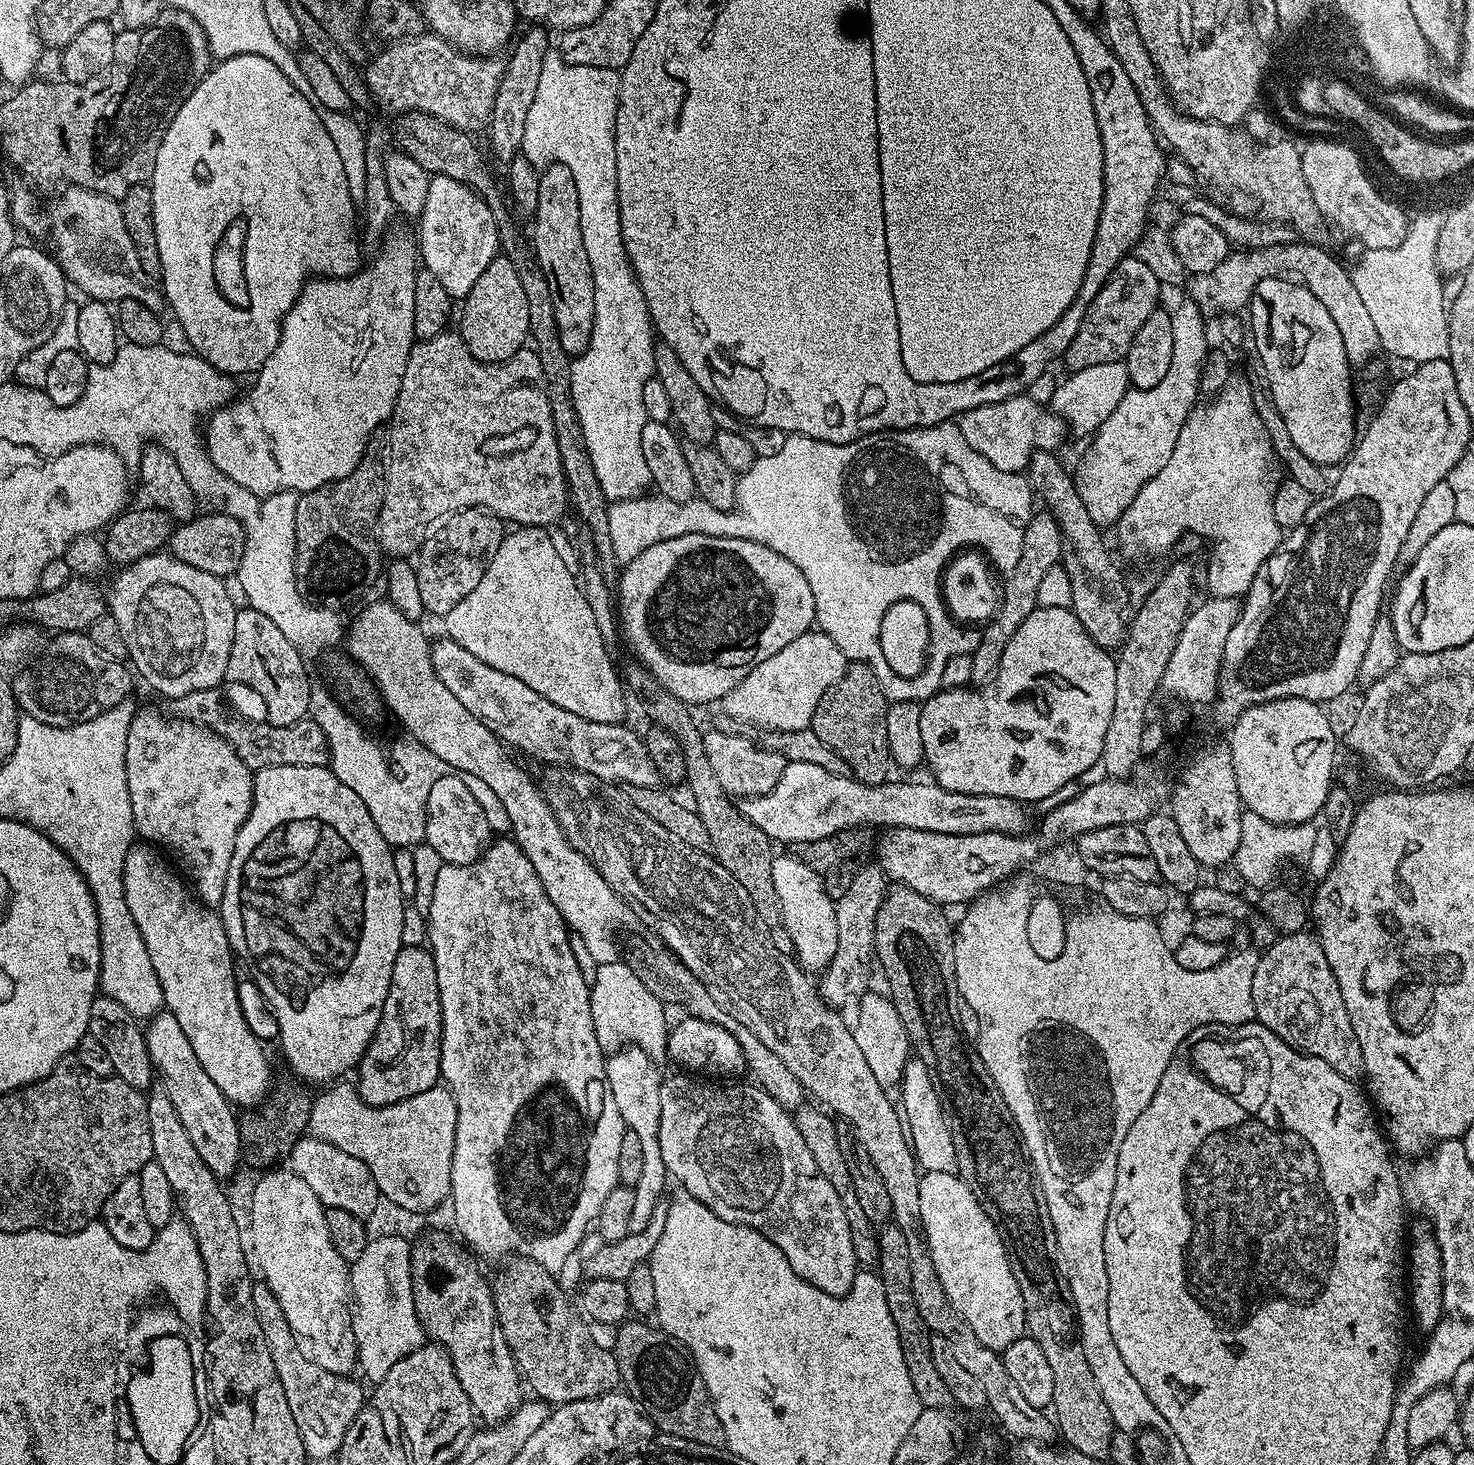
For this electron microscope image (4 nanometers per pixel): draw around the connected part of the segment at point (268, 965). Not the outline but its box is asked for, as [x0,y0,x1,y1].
[218,766,406,1085]

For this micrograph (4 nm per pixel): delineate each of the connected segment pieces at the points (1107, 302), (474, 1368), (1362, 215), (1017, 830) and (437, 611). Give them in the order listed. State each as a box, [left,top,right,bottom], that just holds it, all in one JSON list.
[[1063,254,1161,373],[412,1232,522,1425],[1302,138,1409,249],[738,760,1029,846],[420,508,506,618]]

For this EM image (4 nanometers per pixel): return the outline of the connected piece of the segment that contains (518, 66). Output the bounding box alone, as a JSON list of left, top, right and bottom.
[488,24,550,166]

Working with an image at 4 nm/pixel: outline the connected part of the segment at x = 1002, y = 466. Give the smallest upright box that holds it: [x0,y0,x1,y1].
[958,394,1069,473]

